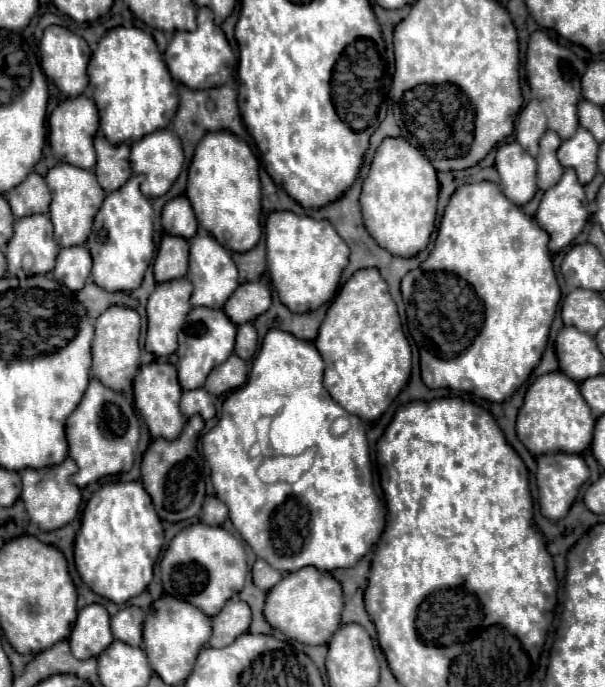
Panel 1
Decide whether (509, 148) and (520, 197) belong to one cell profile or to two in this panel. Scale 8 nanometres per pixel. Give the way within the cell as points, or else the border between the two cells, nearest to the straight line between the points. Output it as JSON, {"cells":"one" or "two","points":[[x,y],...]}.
{"cells":"one","points":[[506,169],[516,193]]}

